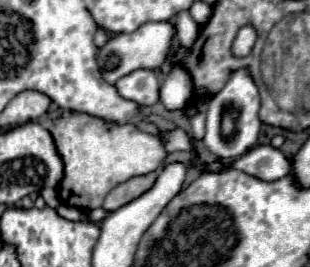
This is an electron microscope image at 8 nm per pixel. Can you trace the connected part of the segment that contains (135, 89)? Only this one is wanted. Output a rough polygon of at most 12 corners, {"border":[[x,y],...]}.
{"border":[[138,69],[116,81],[124,99],[158,103],[154,71]]}

